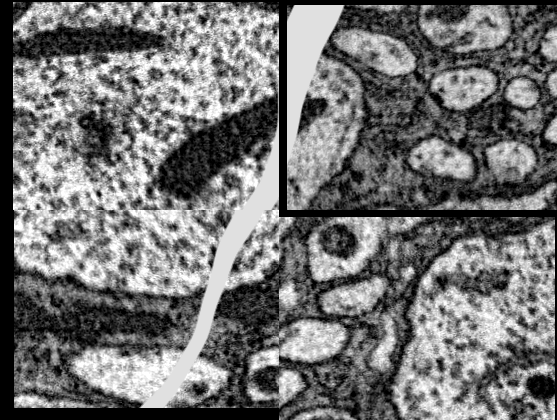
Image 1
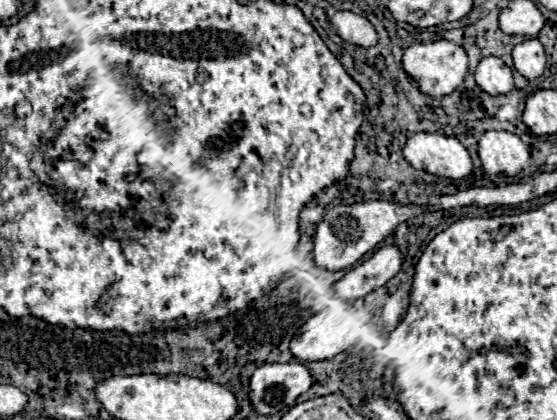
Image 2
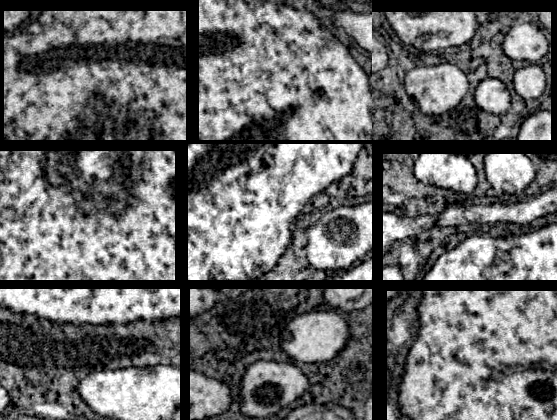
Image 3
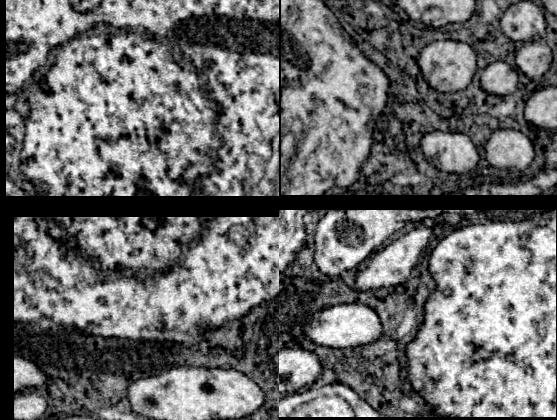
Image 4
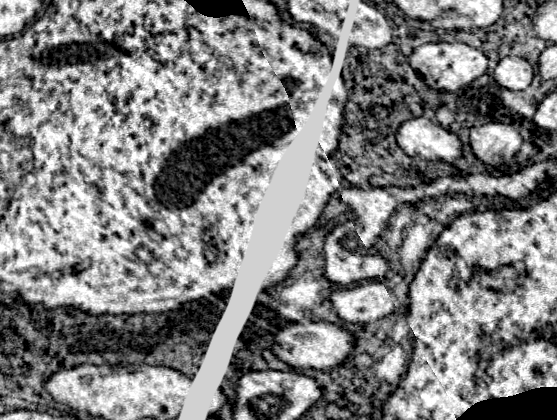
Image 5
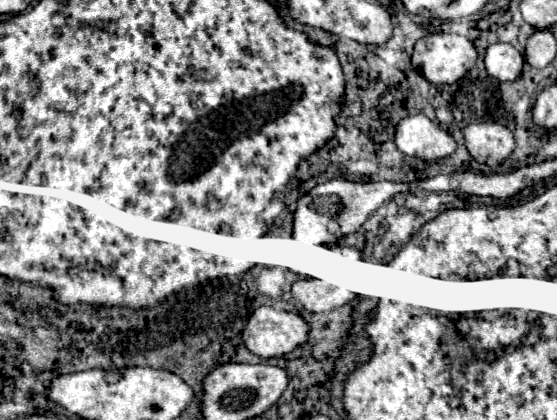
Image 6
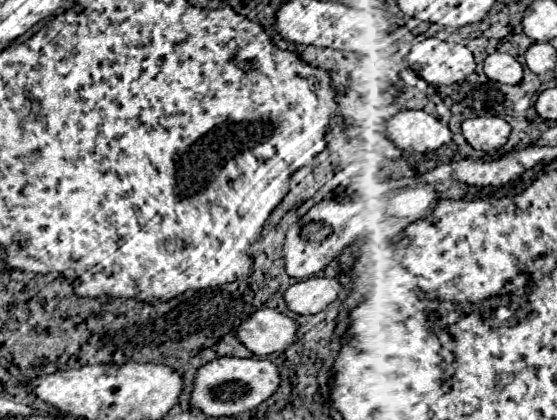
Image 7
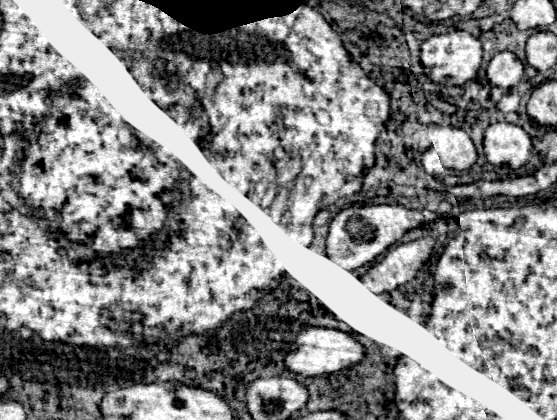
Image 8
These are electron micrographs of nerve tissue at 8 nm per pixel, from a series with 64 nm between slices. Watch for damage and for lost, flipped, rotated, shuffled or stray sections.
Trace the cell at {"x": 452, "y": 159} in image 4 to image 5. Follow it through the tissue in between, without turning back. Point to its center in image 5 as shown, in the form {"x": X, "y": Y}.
{"x": 422, "y": 139}

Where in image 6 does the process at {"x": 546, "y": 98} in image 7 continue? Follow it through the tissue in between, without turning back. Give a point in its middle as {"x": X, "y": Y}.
{"x": 556, "y": 108}

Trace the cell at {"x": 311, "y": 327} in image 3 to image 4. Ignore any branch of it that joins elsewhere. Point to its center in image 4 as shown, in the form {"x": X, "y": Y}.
{"x": 350, "y": 324}

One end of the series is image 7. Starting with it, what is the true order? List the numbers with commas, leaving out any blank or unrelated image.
7, 6, 5, 1, 3, 2, 8, 4

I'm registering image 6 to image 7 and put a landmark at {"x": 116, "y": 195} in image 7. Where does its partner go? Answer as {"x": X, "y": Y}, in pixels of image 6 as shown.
{"x": 111, "y": 178}

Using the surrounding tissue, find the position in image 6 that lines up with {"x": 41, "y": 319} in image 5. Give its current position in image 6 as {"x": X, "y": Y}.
{"x": 49, "y": 321}

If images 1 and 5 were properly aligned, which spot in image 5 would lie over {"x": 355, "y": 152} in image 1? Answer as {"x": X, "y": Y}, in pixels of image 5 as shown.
{"x": 351, "y": 137}

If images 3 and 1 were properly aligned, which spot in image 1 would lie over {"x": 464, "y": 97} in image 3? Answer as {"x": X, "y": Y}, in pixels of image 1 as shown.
{"x": 492, "y": 97}

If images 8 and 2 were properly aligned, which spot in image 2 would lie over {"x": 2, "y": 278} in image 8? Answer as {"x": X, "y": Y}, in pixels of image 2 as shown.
{"x": 6, "y": 267}

